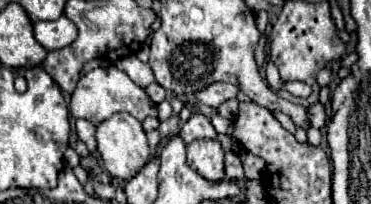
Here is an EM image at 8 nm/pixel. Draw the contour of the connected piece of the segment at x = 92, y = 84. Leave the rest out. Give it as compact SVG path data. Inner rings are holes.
M116 66L94 68L94 70L86 72L80 78L76 90L72 92L70 114L74 118L84 118L84 120L90 120L92 124L100 124L102 120L108 120L116 112L128 112L136 120L144 122L148 116L158 116L158 106L152 102L152 98L148 96L148 92L144 88L136 86L128 78L128 74L122 72L122 70L118 70Z

